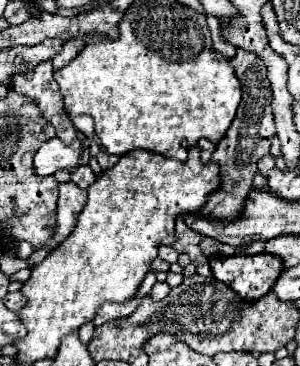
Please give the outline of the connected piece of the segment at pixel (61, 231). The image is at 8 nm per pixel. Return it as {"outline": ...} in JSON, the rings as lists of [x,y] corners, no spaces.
{"outline":[[[67,182],[67,184],[61,184],[59,186],[59,204],[57,204],[57,228],[53,232],[53,238],[41,246],[41,248],[35,248],[33,254],[29,256],[29,264],[31,266],[37,266],[43,262],[43,258],[53,250],[57,248],[57,244],[61,244],[75,228],[77,224],[77,216],[79,212],[83,210],[87,202],[87,192],[77,188],[73,182]]]}

